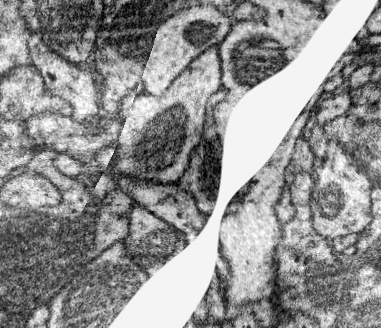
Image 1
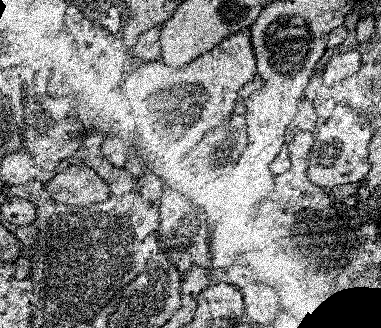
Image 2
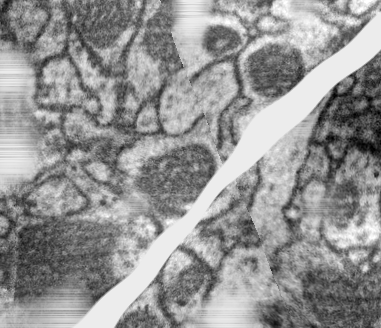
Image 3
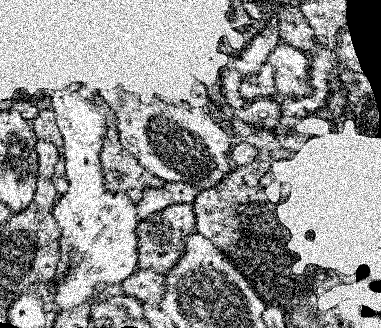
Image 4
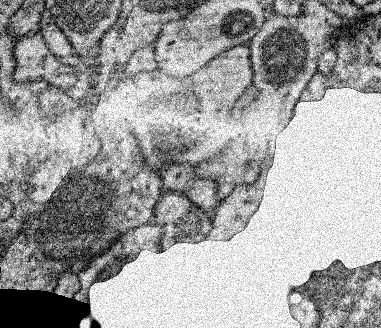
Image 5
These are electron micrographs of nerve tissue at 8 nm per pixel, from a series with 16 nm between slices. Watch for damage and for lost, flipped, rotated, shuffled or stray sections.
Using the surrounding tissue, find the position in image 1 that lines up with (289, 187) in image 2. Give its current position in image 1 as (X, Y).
(297, 236)

